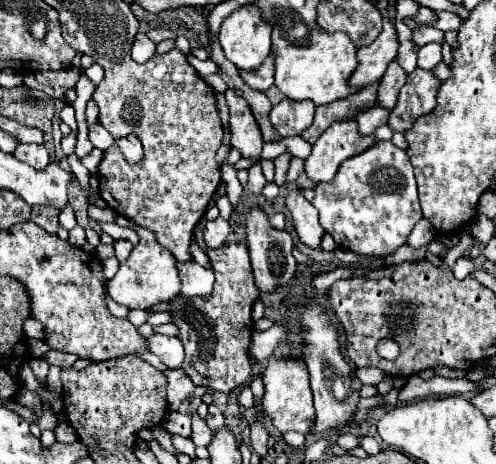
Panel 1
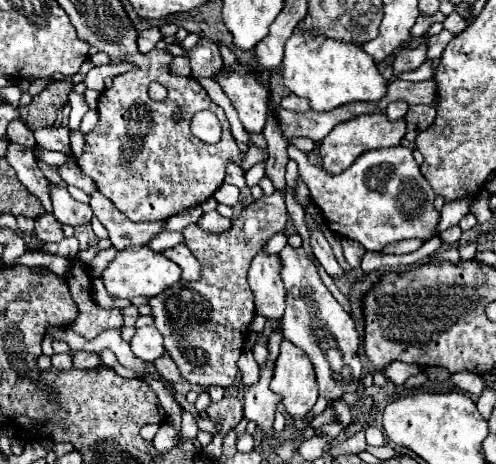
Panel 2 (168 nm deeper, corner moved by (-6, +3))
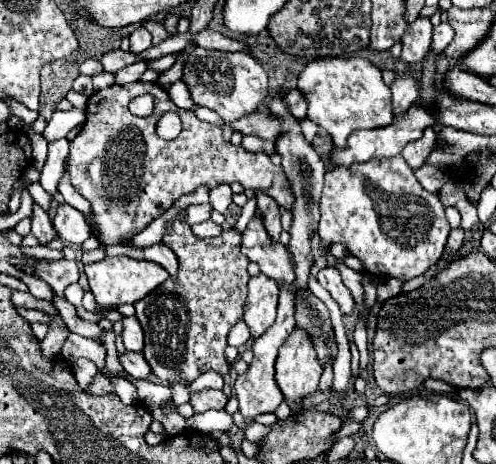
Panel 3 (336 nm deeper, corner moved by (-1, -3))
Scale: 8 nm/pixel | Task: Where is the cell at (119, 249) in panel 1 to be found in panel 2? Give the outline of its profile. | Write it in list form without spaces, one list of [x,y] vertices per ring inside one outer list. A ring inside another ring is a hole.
[[[94,192],[90,196],[90,206],[92,206],[95,217],[104,224],[104,228],[110,234],[110,242],[114,244],[116,250],[126,250],[130,246],[140,246],[146,244],[154,234],[162,232],[164,220],[162,222],[132,222],[128,220],[106,196],[100,192]]]

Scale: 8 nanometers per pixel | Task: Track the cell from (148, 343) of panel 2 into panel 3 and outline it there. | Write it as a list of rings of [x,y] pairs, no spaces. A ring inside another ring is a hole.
[[[135,316],[123,318],[123,344],[131,352],[141,352],[143,350],[143,330],[139,326],[139,320]]]

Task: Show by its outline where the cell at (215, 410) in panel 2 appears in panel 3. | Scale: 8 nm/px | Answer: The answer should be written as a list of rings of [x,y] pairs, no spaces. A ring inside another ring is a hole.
[[[201,390],[191,394],[189,404],[195,412],[207,412],[207,410],[223,410],[227,404],[227,396],[223,390]]]

